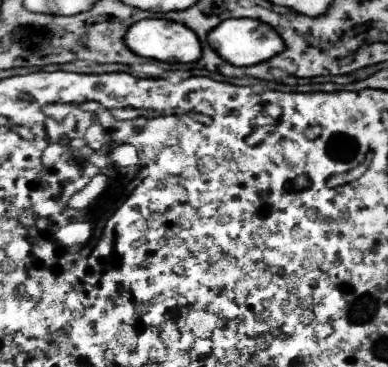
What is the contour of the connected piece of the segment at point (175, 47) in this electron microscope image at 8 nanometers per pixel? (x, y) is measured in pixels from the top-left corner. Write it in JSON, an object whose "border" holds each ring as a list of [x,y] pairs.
{"border":[[[149,18],[149,20],[135,22],[127,30],[125,42],[135,54],[139,54],[143,58],[161,60],[161,62],[189,64],[189,62],[197,62],[201,58],[201,44],[199,44],[197,34],[193,34],[193,30],[189,30],[181,22],[171,22],[171,20],[163,20],[163,18]]]}

